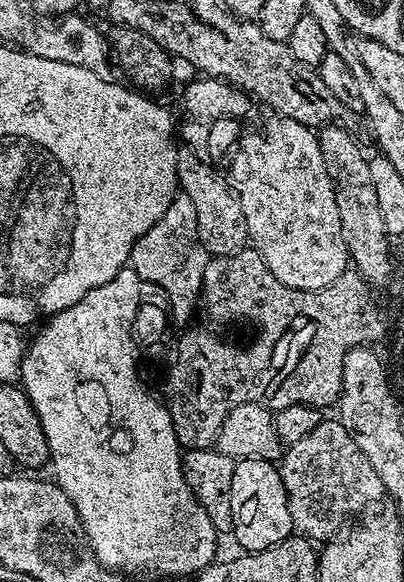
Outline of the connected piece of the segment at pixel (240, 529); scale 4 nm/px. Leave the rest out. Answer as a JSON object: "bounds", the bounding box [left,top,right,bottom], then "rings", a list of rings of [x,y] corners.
{"bounds":[232,459,294,553],"rings":[[[239,459],[234,464],[232,473],[232,517],[234,526],[232,536],[239,543],[241,550],[246,553],[263,551],[280,541],[289,539],[294,531],[294,522],[290,512],[288,493],[284,489],[281,470],[268,459]]]}

